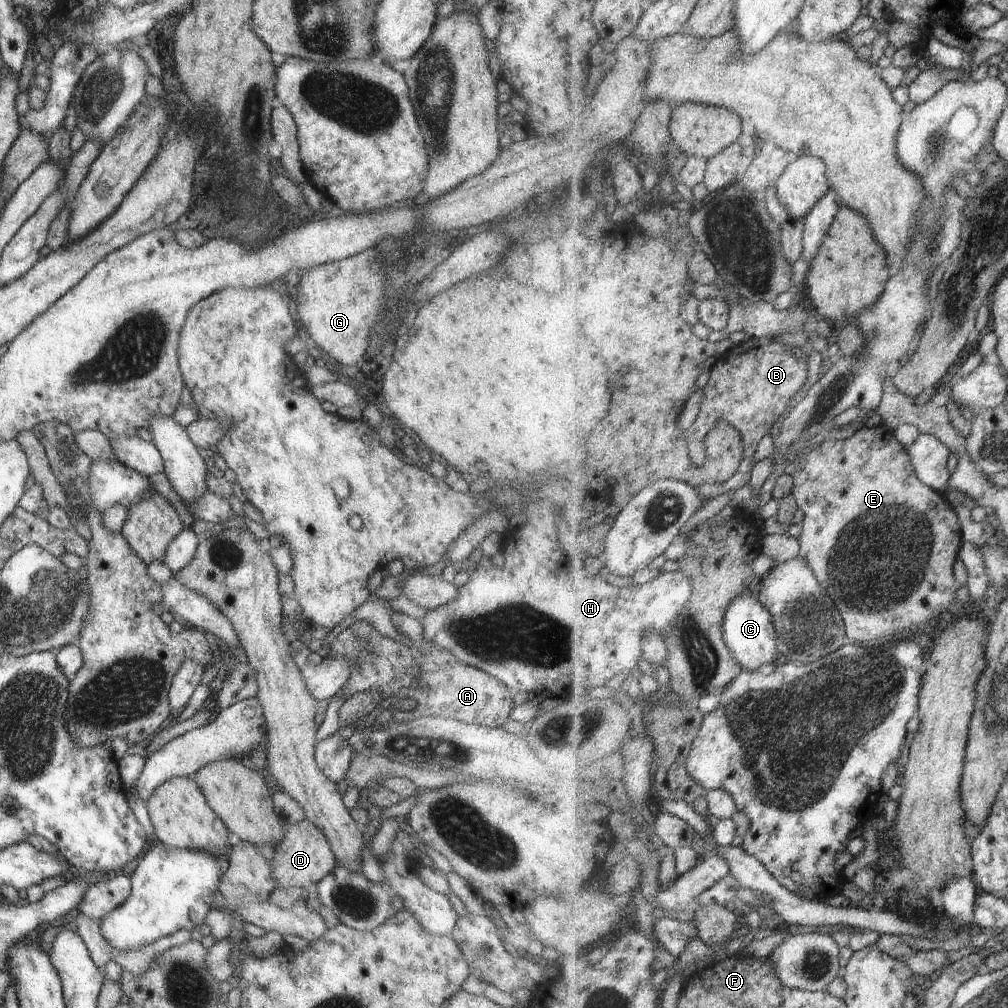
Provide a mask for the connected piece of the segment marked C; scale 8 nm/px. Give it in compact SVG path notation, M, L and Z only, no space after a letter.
M749 592L737 596L725 614L724 640L735 654L735 660L745 670L757 671L765 664L773 664L779 658L777 634L769 610L760 599Z

